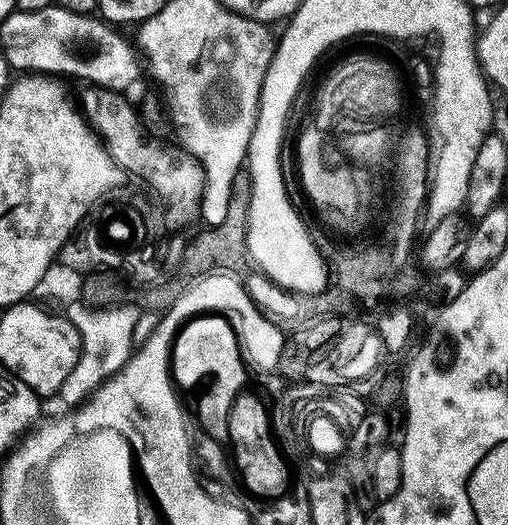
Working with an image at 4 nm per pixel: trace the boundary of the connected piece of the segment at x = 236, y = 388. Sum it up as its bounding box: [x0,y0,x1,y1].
[170,313,247,443]

